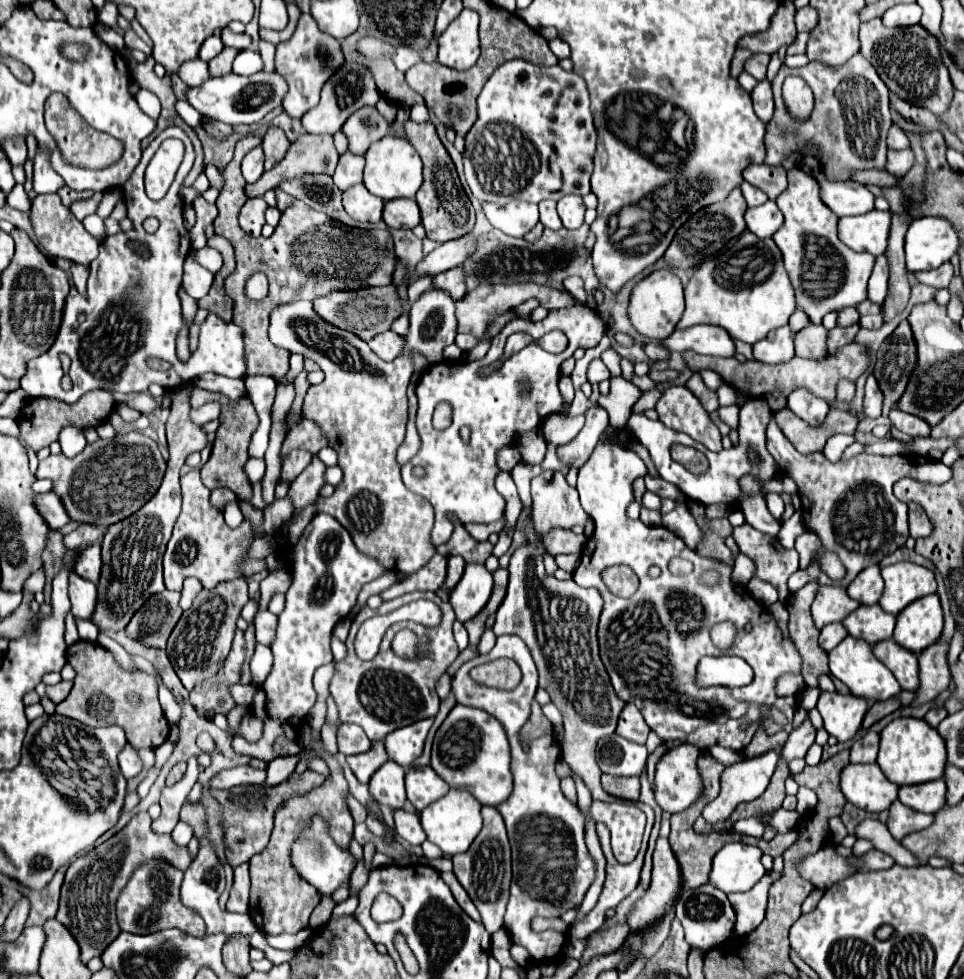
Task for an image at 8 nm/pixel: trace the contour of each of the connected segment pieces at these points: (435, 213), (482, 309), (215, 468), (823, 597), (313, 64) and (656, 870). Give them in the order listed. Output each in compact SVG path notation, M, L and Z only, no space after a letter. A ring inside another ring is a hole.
M408 119L404 123L404 129L406 129L406 137L410 145L418 151L418 155L424 161L424 183L416 193L416 201L422 211L422 225L426 229L426 237L432 241L444 243L444 241L452 241L452 239L460 239L468 235L474 227L474 209L460 185L456 167L436 133L434 123L432 121L416 123Z
M518 283L518 285L480 285L474 291L468 291L464 299L456 301L456 319L458 319L458 333L474 333L476 337L484 335L488 319L492 319L496 313L508 311L510 307L516 307L530 297L540 299L542 307L546 309L560 309L560 307L570 307L572 297L564 291L556 291L548 285L536 285L536 283Z
M192 387L192 391L190 391L190 405L192 405L194 409L202 407L202 405L208 403L208 401L220 401L220 403L222 403L222 415L220 415L220 417L224 419L224 423L218 427L218 431L216 431L216 441L214 441L214 447L212 447L212 455L210 455L208 463L202 467L202 481L204 481L204 485L206 485L210 491L220 489L220 487L226 487L226 489L230 489L230 491L236 493L238 501L250 503L250 499L252 499L252 485L248 483L248 479L246 479L242 467L244 467L244 463L248 461L248 443L250 443L250 437L252 437L252 433L254 433L256 427L258 427L258 415L256 415L256 411L254 411L254 405L252 405L250 399L246 397L246 399L242 399L242 401L238 403L238 407L236 407L234 411L230 411L230 409L228 409L228 399L226 399L224 395L220 395L220 393L210 393L210 391L200 389L200 387Z
M820 585L816 599L812 603L812 617L818 629L822 629L828 623L844 621L848 613L852 613L860 603L856 599L850 599L844 587L832 587L832 585Z
M302 13L294 35L292 35L288 41L284 41L284 43L280 43L280 45L276 47L276 71L278 71L278 75L282 75L284 81L288 83L288 95L284 97L284 103L282 103L284 111L286 111L290 117L302 117L308 109L316 107L316 103L320 101L320 91L322 91L324 83L326 83L342 65L344 65L344 55L342 55L340 43L338 43L332 35L320 31L320 27L316 25L316 21L312 19L310 13ZM320 49L328 51L328 55L330 55L328 65L330 65L330 67L324 67L322 59L318 57L318 51L320 51Z
M658 837L656 849L654 849L650 887L634 903L634 909L628 913L630 931L648 927L656 919L660 919L676 899L678 891L680 891L680 867L668 845L668 839Z

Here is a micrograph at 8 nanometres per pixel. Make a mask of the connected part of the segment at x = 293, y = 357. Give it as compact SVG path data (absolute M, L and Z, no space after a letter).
M292 353L289 358L289 371L286 373L286 377L280 381L280 383L284 383L284 381L288 381L288 379L294 379L300 371L304 369L304 359L303 356L297 353Z

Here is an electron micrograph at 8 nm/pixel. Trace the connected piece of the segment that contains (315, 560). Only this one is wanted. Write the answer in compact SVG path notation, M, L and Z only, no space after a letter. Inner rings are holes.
M326 513L314 515L304 533L298 537L296 545L290 547L288 561L292 583L286 591L286 607L278 615L276 639L270 645L274 665L266 681L254 693L250 705L252 715L264 721L264 733L256 743L250 743L242 735L234 735L232 741L232 749L238 755L256 757L266 763L280 757L274 749L274 741L278 737L298 741L298 731L316 703L312 675L320 665L332 661L330 637L334 625L352 611L360 589L384 573L384 567L378 565L374 559L362 555L352 543L350 533L334 517ZM260 697L264 697L266 717L260 717Z

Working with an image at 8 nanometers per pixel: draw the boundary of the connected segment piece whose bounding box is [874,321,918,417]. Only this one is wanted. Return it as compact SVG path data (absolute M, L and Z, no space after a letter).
M902 321L876 353L878 361L874 367L874 377L884 393L884 417L888 417L888 411L894 409L894 405L900 401L900 395L906 391L908 379L916 369L916 355L918 351L912 327L908 321Z

